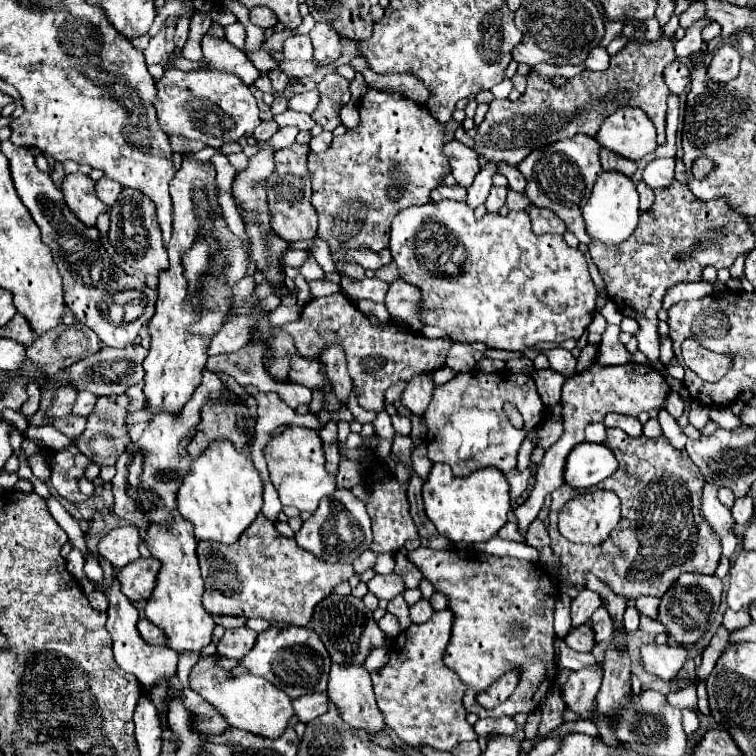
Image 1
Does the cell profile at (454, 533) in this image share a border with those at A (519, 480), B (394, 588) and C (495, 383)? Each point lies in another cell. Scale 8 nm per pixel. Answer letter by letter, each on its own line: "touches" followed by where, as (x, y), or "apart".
A: touches (508, 492)
B: apart
C: touches (470, 473)

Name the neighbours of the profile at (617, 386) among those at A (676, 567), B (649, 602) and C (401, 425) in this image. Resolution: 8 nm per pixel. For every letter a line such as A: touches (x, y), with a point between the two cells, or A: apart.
A: touches (557, 488)
B: apart
C: apart

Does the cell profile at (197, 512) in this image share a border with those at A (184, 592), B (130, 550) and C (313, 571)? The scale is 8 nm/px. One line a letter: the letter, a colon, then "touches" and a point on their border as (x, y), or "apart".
A: touches (188, 522)
B: apart
C: touches (237, 538)

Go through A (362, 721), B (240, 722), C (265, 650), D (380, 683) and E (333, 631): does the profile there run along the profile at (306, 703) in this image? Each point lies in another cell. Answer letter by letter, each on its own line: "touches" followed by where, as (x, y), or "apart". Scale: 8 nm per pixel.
A: touches (329, 697)
B: touches (293, 707)
C: touches (309, 694)
D: apart
E: apart

